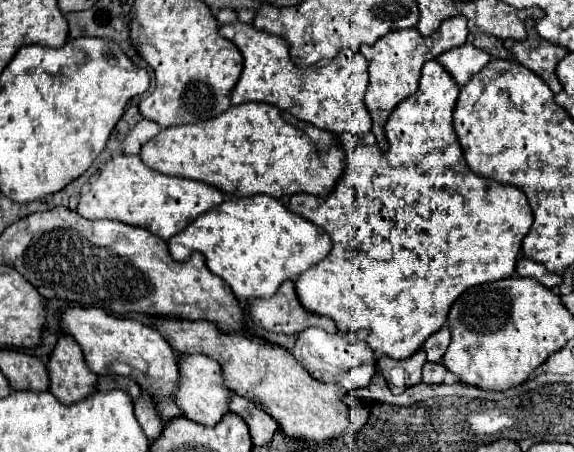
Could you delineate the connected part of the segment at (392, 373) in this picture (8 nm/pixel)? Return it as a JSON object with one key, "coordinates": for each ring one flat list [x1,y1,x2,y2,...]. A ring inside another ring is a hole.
{"coordinates":[[418,349,412,357,396,361,390,357,378,359,378,371,386,377,388,387,394,395,404,393,408,387,422,381,422,367,426,363,426,351]]}

